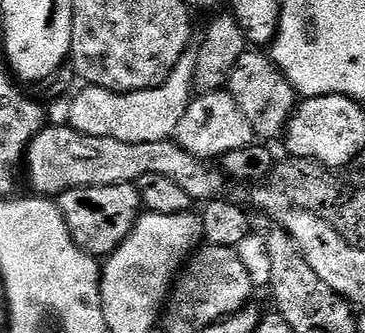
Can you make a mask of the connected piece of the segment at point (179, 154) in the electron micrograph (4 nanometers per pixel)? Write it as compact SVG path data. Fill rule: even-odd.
M47 124L32 139L24 158L24 177L30 180L35 194L47 199L57 198L59 193L80 187L108 187L132 185L144 175L165 175L188 191L196 203L217 201L228 184L228 178L217 164L202 161L196 155L184 151L177 140L156 143L120 143L120 139L104 139L100 135L84 135L70 128L69 124Z

